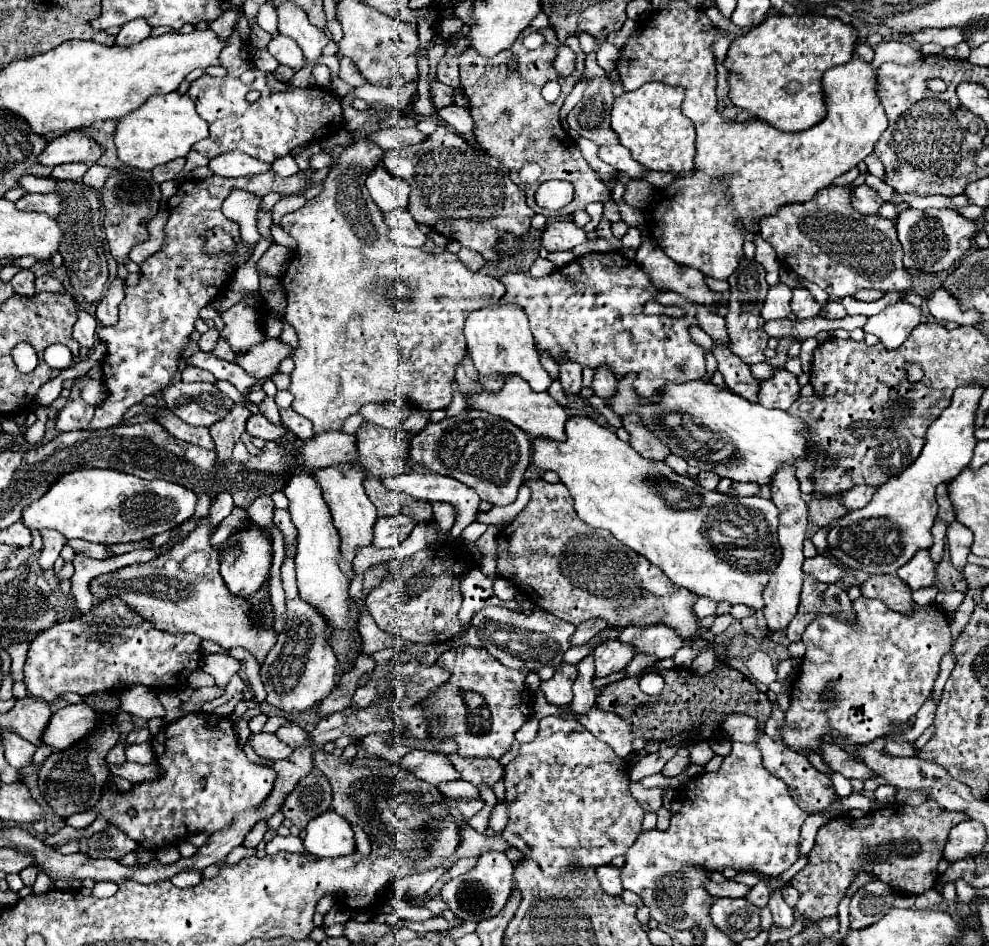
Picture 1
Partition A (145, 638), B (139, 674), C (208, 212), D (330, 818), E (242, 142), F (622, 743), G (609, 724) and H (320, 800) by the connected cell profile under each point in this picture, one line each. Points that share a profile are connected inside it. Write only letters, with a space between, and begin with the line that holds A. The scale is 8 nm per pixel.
A B
C
D
E
F G
H

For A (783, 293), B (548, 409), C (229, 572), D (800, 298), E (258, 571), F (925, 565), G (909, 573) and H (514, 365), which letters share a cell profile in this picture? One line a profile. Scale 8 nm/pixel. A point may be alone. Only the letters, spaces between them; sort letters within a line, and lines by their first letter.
A
B
C E
D
F G
H

